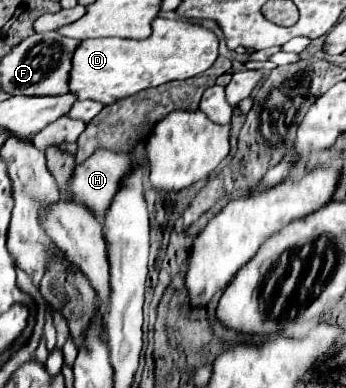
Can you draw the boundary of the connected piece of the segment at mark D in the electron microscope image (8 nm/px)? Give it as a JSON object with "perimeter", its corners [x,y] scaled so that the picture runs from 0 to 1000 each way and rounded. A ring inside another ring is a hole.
{"perimeter":[[[460,44],[442,54],[436,95],[425,95],[419,106],[379,106],[344,95],[240,106],[211,142],[199,229],[228,255],[269,255],[315,271],[413,229],[454,224],[483,209],[529,209],[598,183],[633,142],[627,121],[627,90],[581,70],[575,59],[488,54]]]}

